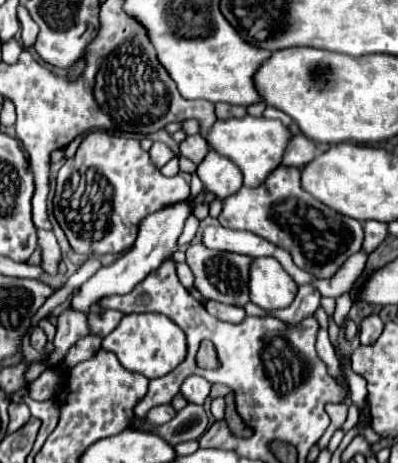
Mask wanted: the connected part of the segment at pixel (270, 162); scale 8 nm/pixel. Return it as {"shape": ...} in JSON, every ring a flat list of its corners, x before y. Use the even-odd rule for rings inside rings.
{"shape":[[244,115,224,121,216,119,216,123,210,127,210,133,206,135,206,141,216,153,228,157,234,165,238,165,246,187,258,187,280,165,282,153,290,141,290,131,280,121]]}

